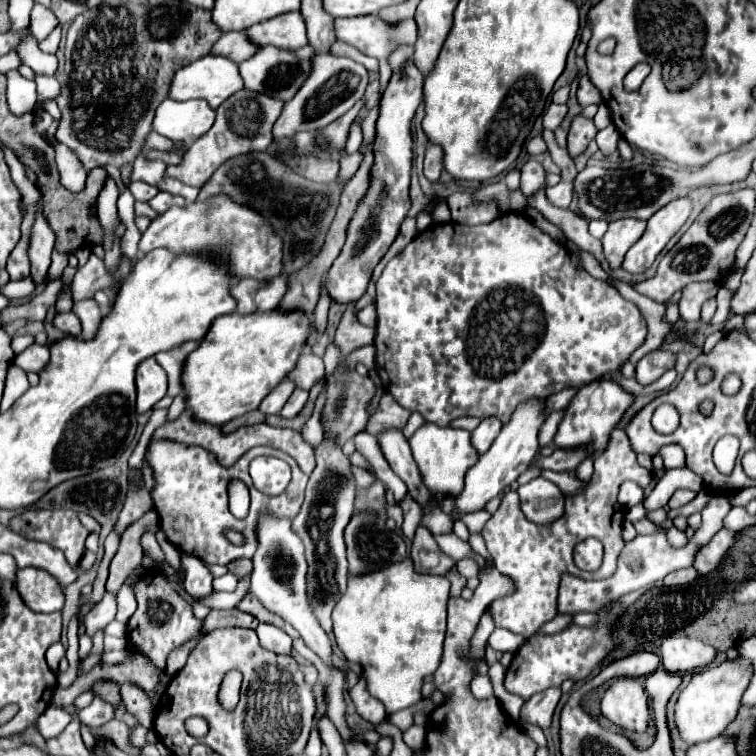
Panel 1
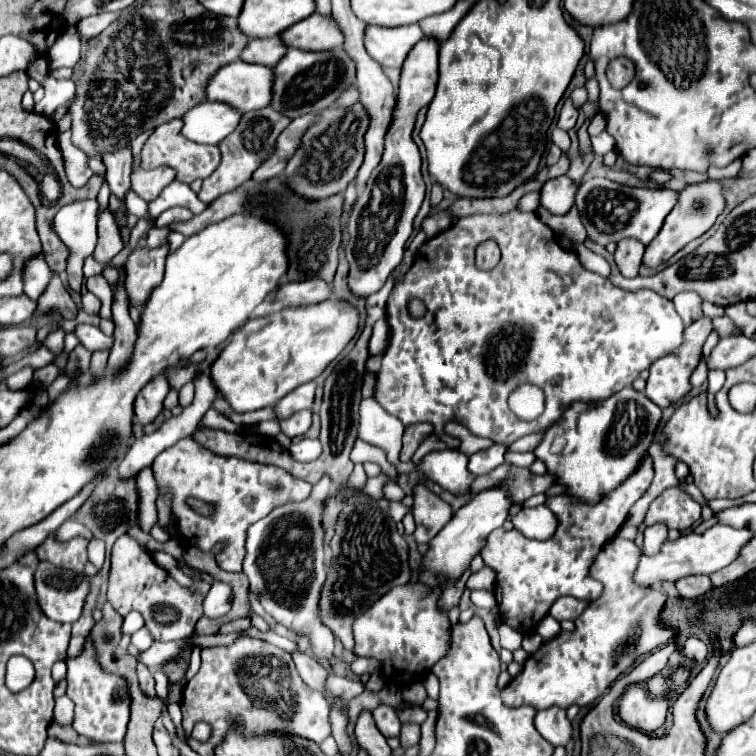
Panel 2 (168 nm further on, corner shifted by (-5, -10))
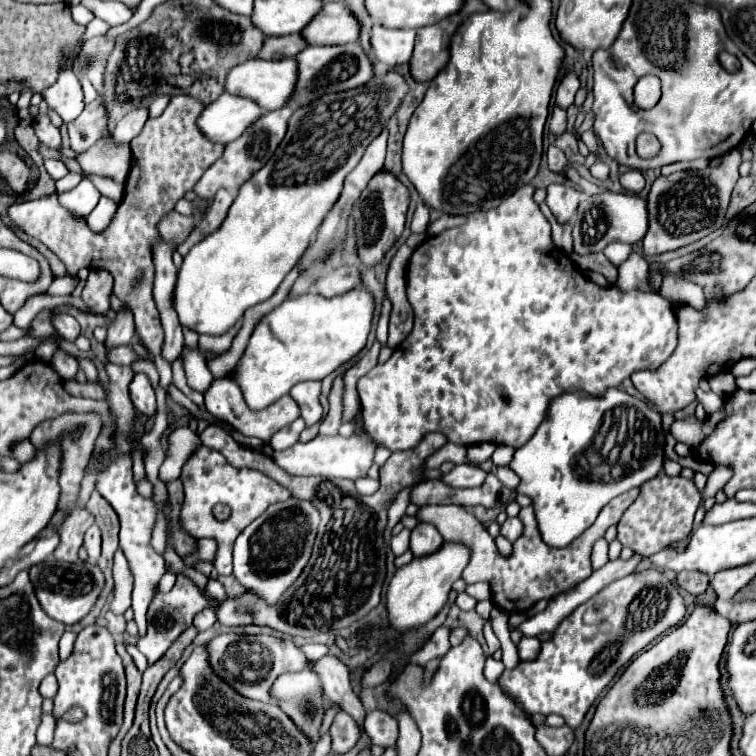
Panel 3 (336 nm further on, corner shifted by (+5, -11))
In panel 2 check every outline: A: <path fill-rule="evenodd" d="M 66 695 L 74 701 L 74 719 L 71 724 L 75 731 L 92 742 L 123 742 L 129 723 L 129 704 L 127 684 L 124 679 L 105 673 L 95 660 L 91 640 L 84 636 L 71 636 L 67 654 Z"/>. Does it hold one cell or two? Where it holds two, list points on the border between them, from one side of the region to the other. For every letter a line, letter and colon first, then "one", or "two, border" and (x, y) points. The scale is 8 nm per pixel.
A: two, border (86, 637), (82, 652), (66, 661)

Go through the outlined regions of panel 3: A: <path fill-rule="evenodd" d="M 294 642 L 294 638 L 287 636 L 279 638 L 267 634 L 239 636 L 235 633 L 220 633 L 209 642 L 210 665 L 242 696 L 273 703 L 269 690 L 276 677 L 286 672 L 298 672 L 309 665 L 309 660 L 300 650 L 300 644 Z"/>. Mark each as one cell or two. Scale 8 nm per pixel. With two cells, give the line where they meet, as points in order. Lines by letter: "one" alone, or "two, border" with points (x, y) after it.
A: one

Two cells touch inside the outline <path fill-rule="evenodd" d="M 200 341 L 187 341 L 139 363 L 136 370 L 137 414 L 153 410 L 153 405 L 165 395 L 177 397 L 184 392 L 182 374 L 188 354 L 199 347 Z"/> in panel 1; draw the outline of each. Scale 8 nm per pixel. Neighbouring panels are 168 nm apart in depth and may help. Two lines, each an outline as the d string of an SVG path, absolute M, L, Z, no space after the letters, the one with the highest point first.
M187 341L161 353L156 353L154 359L157 364L163 367L164 372L168 375L168 391L167 396L177 397L184 392L182 385L182 374L184 369L184 361L187 360L188 354L199 347L200 341Z
M148 357L139 363L136 370L137 414L153 410L153 405L161 401L168 391L168 375L157 364L154 357Z

